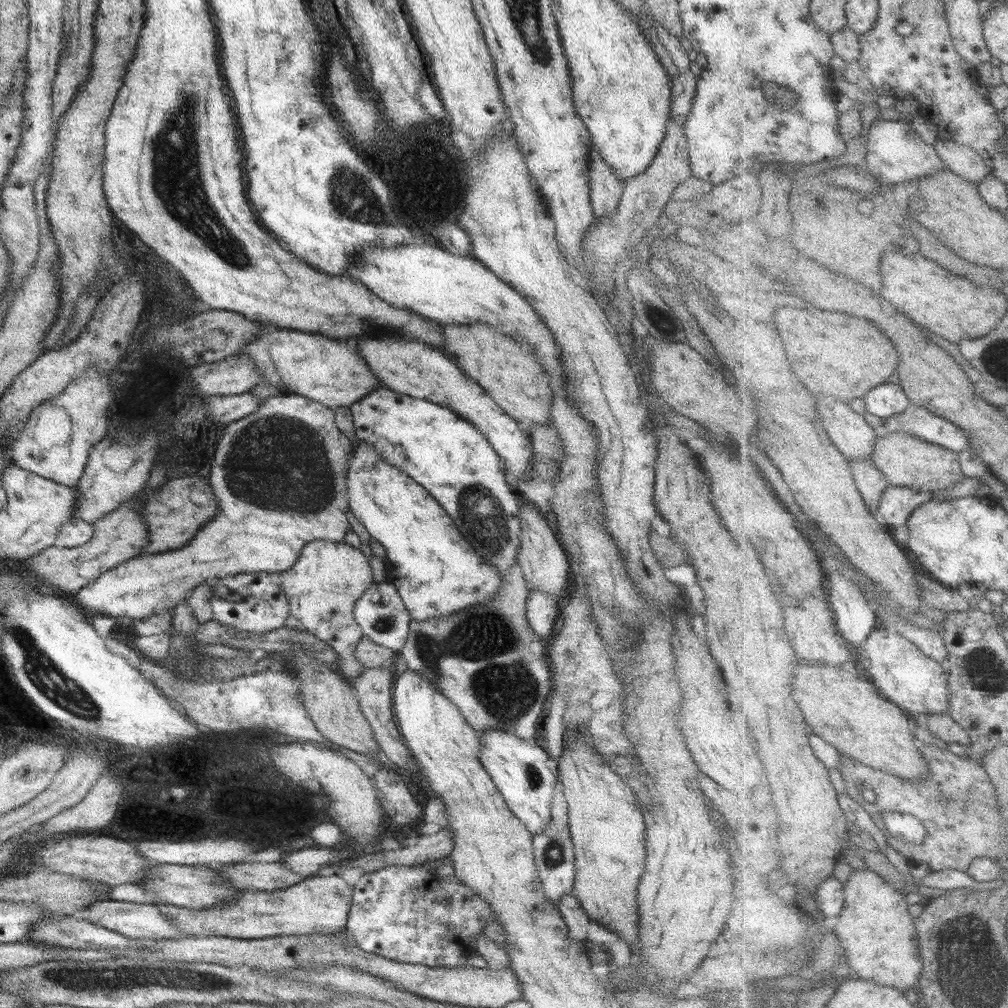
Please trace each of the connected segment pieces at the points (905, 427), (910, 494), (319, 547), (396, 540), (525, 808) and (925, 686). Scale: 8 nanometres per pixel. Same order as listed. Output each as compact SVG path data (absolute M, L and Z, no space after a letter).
M912 406L902 414L885 419L882 430L888 433L907 432L956 452L973 452L969 434L951 420L928 410L927 406Z
M890 485L880 503L881 519L894 527L908 525L912 515L923 504L932 501L934 492Z
M314 540L304 545L300 551L298 560L292 568L280 573L277 583L283 588L289 602L289 614L302 622L306 632L329 644L339 658L336 670L346 679L352 681L360 676L365 667L356 658L355 648L358 641L363 637L362 629L354 620L354 605L356 601L372 586L372 569L368 557L358 547L350 543L332 542L326 540Z
M361 440L353 444L345 481L349 510L365 526L373 542L378 542L385 548L388 580L394 580L392 584L408 609L411 620L420 622L429 618L452 616L459 610L490 600L501 589L503 572L476 552L476 549L460 534L452 517L424 487L399 468L388 464L383 456L373 450L373 446Z
M490 729L479 734L479 738L482 743L480 763L501 792L508 809L532 834L543 831L552 819L552 796L558 784L556 772L546 766L551 759L546 750L538 743L532 744L512 735L512 732L504 732L504 729Z
M883 625L874 629L867 640L868 654L874 664L872 676L874 684L888 696L888 700L896 702L913 716L920 713L928 714L928 722L932 734L938 736L946 743L958 743L963 747L979 747L970 739L966 730L952 715L949 714L950 704L950 672L941 662L928 656L912 640L903 634Z

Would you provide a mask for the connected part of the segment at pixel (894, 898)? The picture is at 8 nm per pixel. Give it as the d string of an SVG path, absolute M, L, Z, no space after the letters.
M859 868L853 875L846 883L846 908L836 925L847 948L850 965L862 979L903 991L919 992L925 960L922 958L917 917L911 913L908 898L874 870Z

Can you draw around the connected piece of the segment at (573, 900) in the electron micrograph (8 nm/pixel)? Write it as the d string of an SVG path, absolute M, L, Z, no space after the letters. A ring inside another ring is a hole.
M572 893L561 896L557 903L557 909L567 922L569 933L578 945L586 946L588 932L588 915L581 902Z

